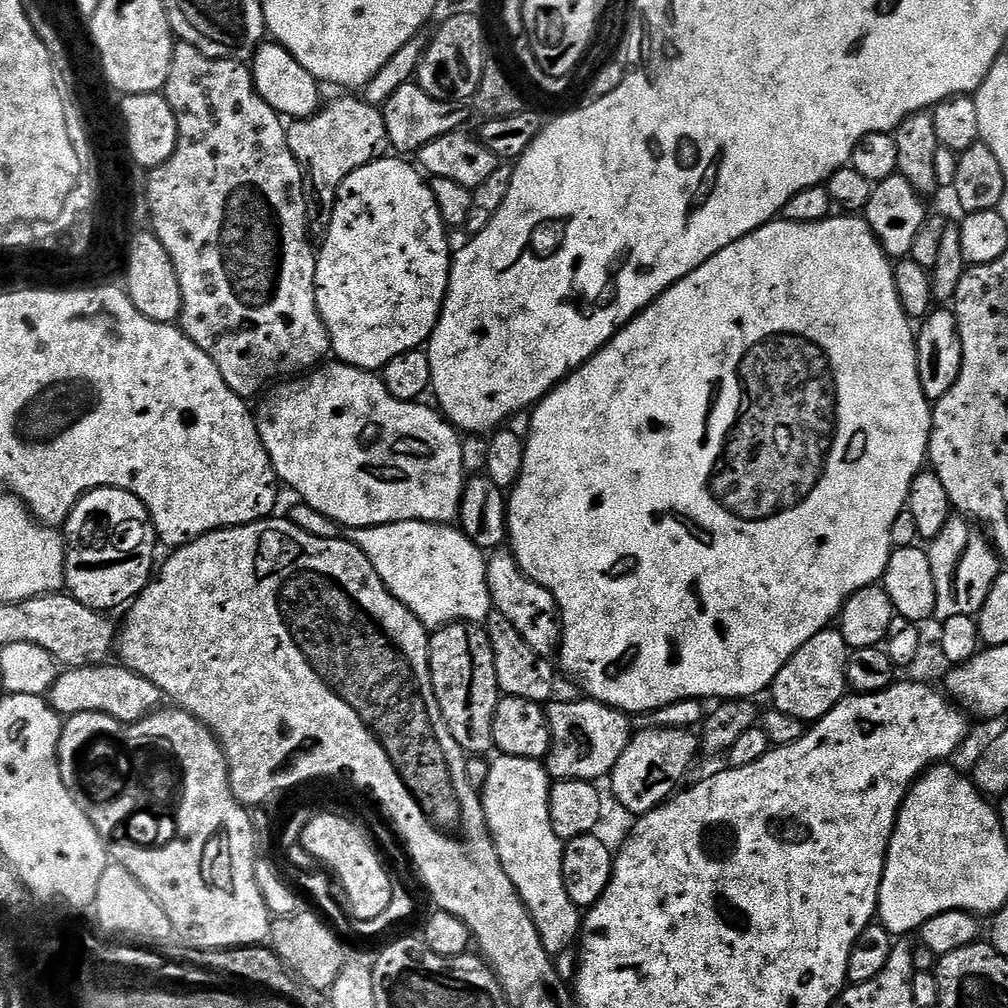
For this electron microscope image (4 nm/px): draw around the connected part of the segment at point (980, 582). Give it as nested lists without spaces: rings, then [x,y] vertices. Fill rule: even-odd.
[[[956,514],[942,526],[942,534],[930,541],[926,551],[930,570],[934,570],[935,619],[942,622],[955,616],[976,616],[990,594],[992,583],[1002,571],[1002,561],[996,549],[977,531],[973,521]]]

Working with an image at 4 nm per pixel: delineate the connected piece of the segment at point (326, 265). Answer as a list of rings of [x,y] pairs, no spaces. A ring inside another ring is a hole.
[[[381,158],[354,170],[342,182],[336,191],[336,203],[332,206],[332,217],[328,233],[322,237],[321,246],[316,257],[316,305],[318,314],[328,331],[332,343],[330,352],[341,364],[349,364],[355,368],[365,368],[367,372],[376,372],[390,362],[390,358],[398,358],[398,354],[406,354],[410,350],[427,345],[436,329],[440,311],[444,308],[444,300],[448,296],[448,279],[452,273],[453,252],[448,245],[449,229],[446,227],[442,214],[438,210],[438,202],[434,202],[431,183],[422,175],[421,169],[415,163],[407,164],[407,159]]]

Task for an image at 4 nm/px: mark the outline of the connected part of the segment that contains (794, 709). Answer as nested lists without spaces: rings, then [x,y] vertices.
[[[835,627],[823,628],[778,670],[770,689],[774,708],[803,722],[815,722],[830,711],[849,691],[846,662],[849,646]]]

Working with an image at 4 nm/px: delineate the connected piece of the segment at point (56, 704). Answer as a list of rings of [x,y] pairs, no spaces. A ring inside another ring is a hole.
[[[112,663],[64,668],[57,675],[46,697],[52,709],[62,718],[87,712],[110,714],[120,725],[131,726],[161,707],[162,693],[158,686],[154,686],[154,682],[150,682],[150,678],[142,678],[142,674],[125,668],[123,663]]]

